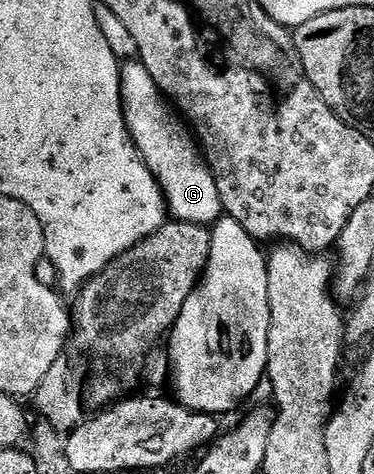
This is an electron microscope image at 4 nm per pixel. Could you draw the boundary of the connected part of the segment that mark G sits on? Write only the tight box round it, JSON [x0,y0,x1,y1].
[121,60,224,226]

